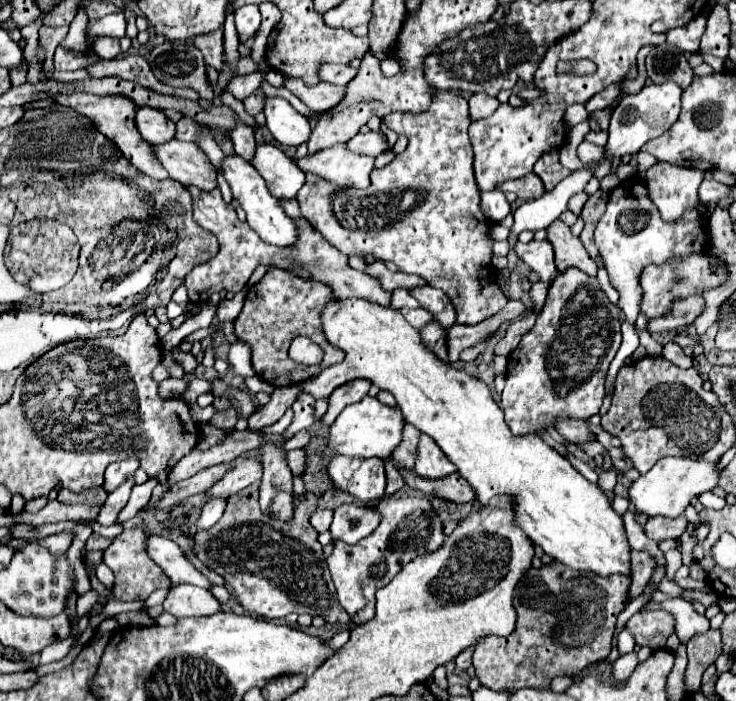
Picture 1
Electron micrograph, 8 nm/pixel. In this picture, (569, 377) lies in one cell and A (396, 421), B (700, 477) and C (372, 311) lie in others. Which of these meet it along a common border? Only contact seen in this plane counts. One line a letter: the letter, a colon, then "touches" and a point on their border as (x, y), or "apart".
A: apart
B: apart
C: touches (509, 427)

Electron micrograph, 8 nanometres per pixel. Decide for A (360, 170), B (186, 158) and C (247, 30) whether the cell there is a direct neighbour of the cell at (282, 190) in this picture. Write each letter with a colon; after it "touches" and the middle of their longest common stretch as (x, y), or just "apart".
A: touches (300, 168)
B: apart
C: apart

